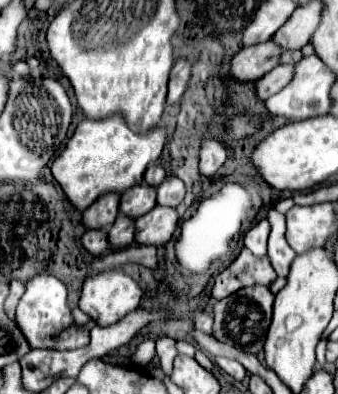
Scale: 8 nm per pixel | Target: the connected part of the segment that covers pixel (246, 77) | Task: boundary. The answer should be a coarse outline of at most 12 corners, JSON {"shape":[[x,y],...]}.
{"shape":[[275,41],[241,49],[231,73],[241,81],[259,81],[281,63]]}

